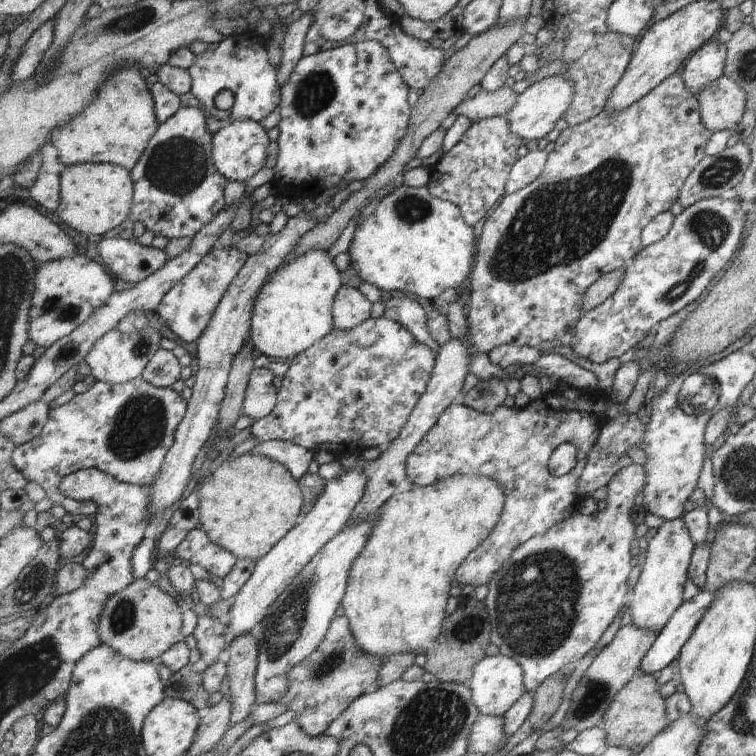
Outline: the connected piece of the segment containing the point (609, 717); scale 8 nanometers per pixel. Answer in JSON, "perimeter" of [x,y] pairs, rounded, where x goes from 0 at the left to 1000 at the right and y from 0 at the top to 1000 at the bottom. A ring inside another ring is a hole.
{"perimeter":[[[847,889],[819,914],[795,952],[806,984],[828,987],[835,992],[840,992],[840,987],[854,988],[889,956],[884,948],[882,926],[873,917],[873,910],[870,897]]]}

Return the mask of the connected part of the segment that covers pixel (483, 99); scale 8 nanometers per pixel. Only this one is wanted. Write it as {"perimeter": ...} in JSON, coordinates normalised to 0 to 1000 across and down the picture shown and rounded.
{"perimeter":[[[665,115],[655,122],[635,119],[626,128],[618,128],[601,143],[607,153],[616,153],[623,164],[649,155],[671,155],[685,131],[676,115]]]}

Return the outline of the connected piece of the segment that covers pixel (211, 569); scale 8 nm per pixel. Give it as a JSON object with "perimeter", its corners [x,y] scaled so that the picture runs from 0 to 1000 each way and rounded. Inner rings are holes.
{"perimeter":[[[257,698],[234,724],[230,738],[250,741],[251,745],[269,750],[278,762],[296,766],[313,746],[315,738],[276,712],[276,705]]]}

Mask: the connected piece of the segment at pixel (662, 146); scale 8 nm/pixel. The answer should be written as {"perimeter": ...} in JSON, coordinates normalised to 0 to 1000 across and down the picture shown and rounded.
{"perimeter":[[[889,98],[888,102],[878,106],[869,116],[865,116],[856,127],[852,127],[839,139],[823,147],[807,147],[800,144],[795,151],[776,161],[765,164],[763,167],[751,167],[741,175],[738,184],[734,187],[734,196],[726,202],[724,217],[718,224],[718,230],[679,257],[669,257],[664,265],[646,283],[644,291],[640,294],[638,308],[630,323],[630,340],[622,362],[619,374],[622,388],[622,398],[615,406],[616,419],[619,421],[619,440],[618,447],[599,446],[590,456],[583,459],[582,467],[577,471],[577,487],[573,491],[566,515],[546,542],[545,550],[536,562],[529,578],[519,585],[519,589],[508,598],[500,598],[493,607],[480,608],[480,602],[462,602],[447,607],[448,614],[459,622],[467,618],[480,618],[487,630],[487,646],[475,668],[467,676],[466,684],[460,688],[459,696],[464,697],[468,693],[488,689],[492,681],[499,680],[500,675],[525,651],[528,640],[538,632],[537,611],[541,602],[556,589],[561,582],[562,575],[578,561],[583,548],[602,533],[602,526],[610,521],[612,511],[615,511],[615,500],[620,497],[622,485],[624,484],[624,472],[630,467],[647,468],[653,460],[663,456],[684,456],[685,459],[708,459],[713,460],[717,452],[728,452],[739,456],[749,455],[755,458],[762,444],[762,431],[769,419],[772,418],[772,389],[783,381],[784,377],[795,368],[795,364],[807,361],[808,358],[825,354],[832,341],[843,339],[851,320],[848,320],[848,307],[870,283],[888,278],[888,272],[897,267],[901,250],[910,239],[911,233],[917,228],[921,217],[933,205],[933,193],[940,185],[942,173],[929,165],[926,151],[923,149],[923,135],[917,124],[915,116],[910,114],[902,99]]]}

